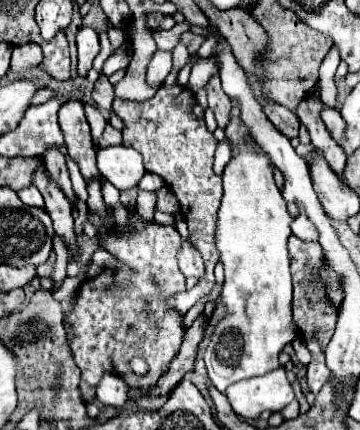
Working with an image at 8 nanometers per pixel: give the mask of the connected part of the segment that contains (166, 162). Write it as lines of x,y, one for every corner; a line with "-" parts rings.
172,85
170,89
160,87
158,93
146,101
114,99
112,111
124,121
124,145
140,151
146,171
160,175
178,197
180,211
192,235
192,243
206,263
206,275
202,281
191,290
177,293
167,300
169,305
184,315
214,289
214,265
218,263
218,251
214,247
214,225
222,199
222,179
212,171
216,139
206,129
204,109
196,103
194,93
180,85

